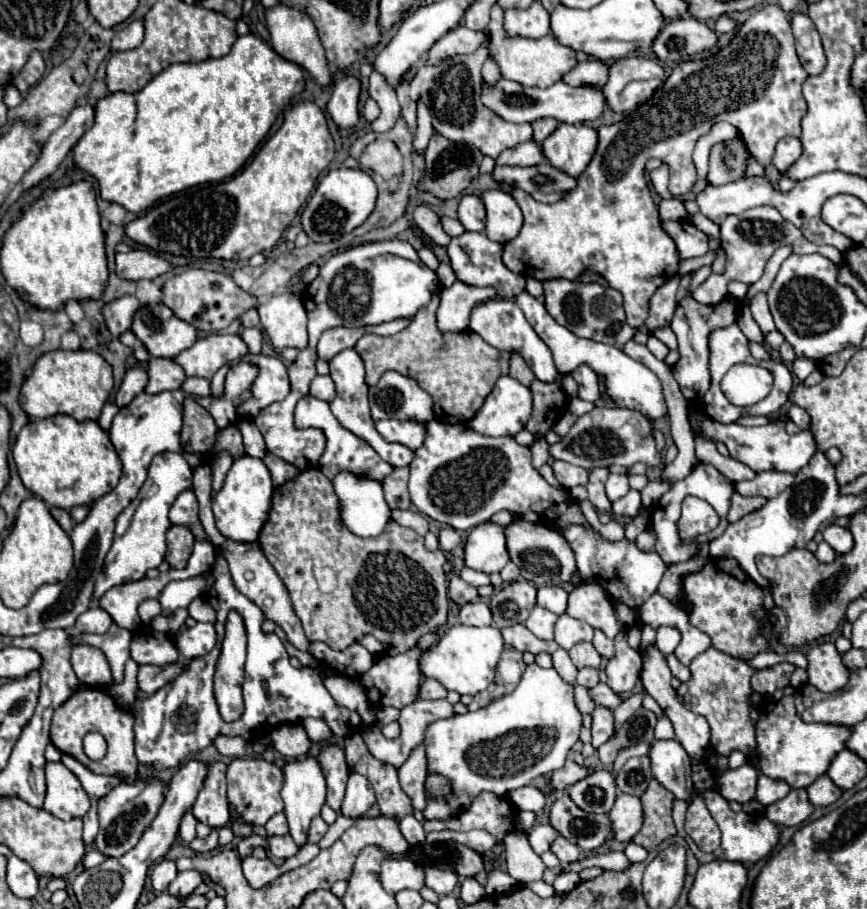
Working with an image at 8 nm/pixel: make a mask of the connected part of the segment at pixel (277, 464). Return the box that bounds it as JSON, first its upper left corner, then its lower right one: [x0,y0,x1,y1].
[262,453,300,487]

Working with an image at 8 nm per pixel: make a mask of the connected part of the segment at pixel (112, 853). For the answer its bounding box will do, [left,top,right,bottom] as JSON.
[96,779,164,857]

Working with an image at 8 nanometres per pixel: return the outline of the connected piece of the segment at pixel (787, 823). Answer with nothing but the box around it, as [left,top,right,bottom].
[764,789,812,827]

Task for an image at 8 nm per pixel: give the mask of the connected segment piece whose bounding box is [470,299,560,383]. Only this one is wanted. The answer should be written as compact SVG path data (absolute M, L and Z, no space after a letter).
M490 299L486 303L480 303L470 317L470 329L478 335L482 335L482 339L486 343L490 343L496 349L502 351L516 351L522 355L522 359L526 361L526 365L532 369L532 373L536 375L536 379L544 381L544 383L552 383L558 379L558 371L552 359L552 353L548 349L548 345L536 335L536 331L530 327L530 323L526 321L524 313L520 311L520 307L514 301L506 301L506 299Z

